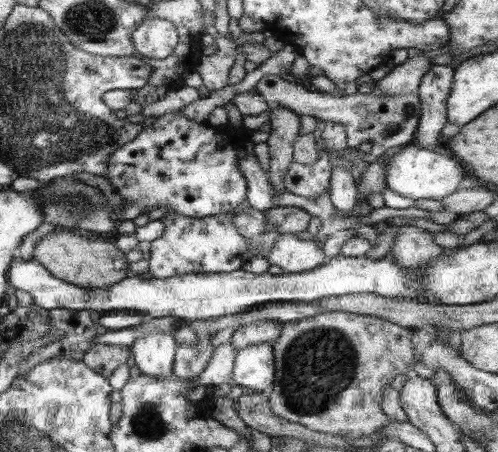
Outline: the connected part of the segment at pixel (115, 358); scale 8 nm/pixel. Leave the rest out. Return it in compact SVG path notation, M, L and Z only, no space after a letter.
M94 344L83 355L82 361L102 377L109 378L115 369L126 363L132 351L124 346Z

